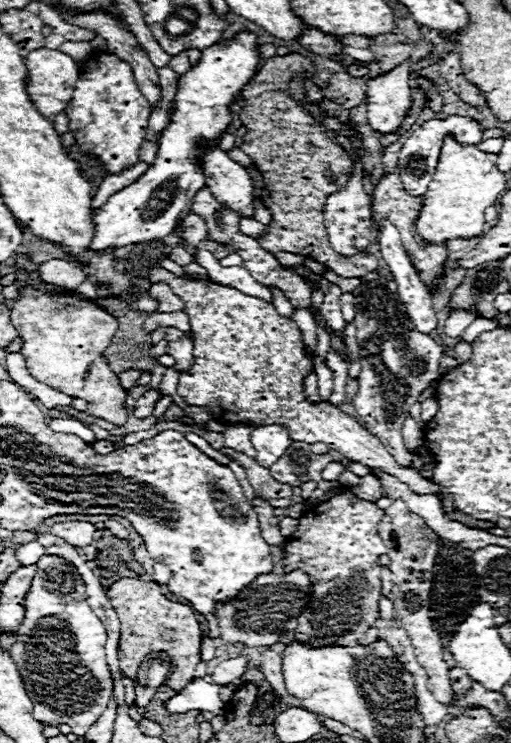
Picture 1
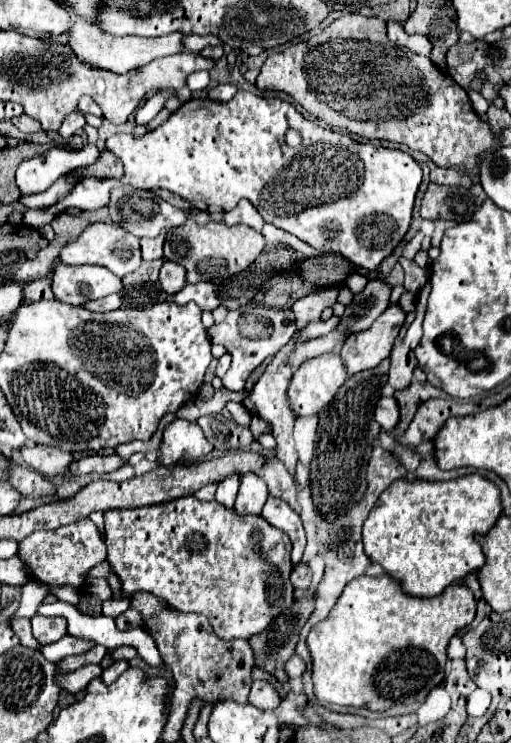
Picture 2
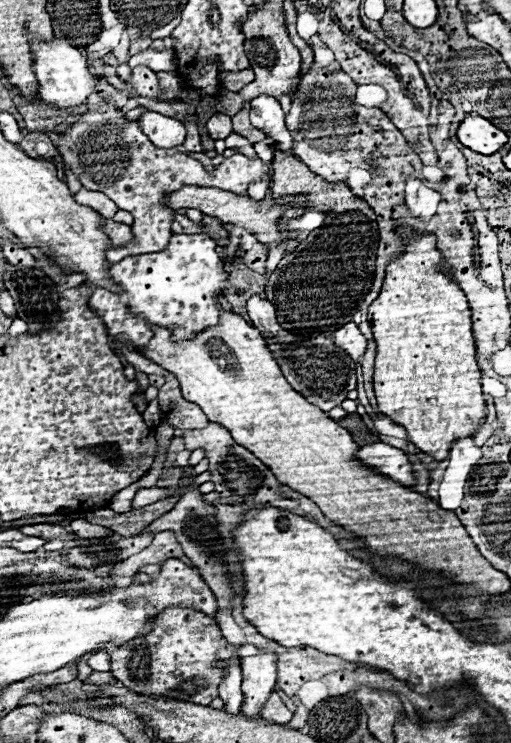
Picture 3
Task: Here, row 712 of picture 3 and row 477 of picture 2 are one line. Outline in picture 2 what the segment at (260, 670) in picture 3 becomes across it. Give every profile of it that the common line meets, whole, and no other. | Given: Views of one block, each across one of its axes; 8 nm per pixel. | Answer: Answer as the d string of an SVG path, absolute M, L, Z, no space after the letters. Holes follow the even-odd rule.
M242 476L234 510L238 516L260 514L266 498L268 498L268 488L260 476Z

